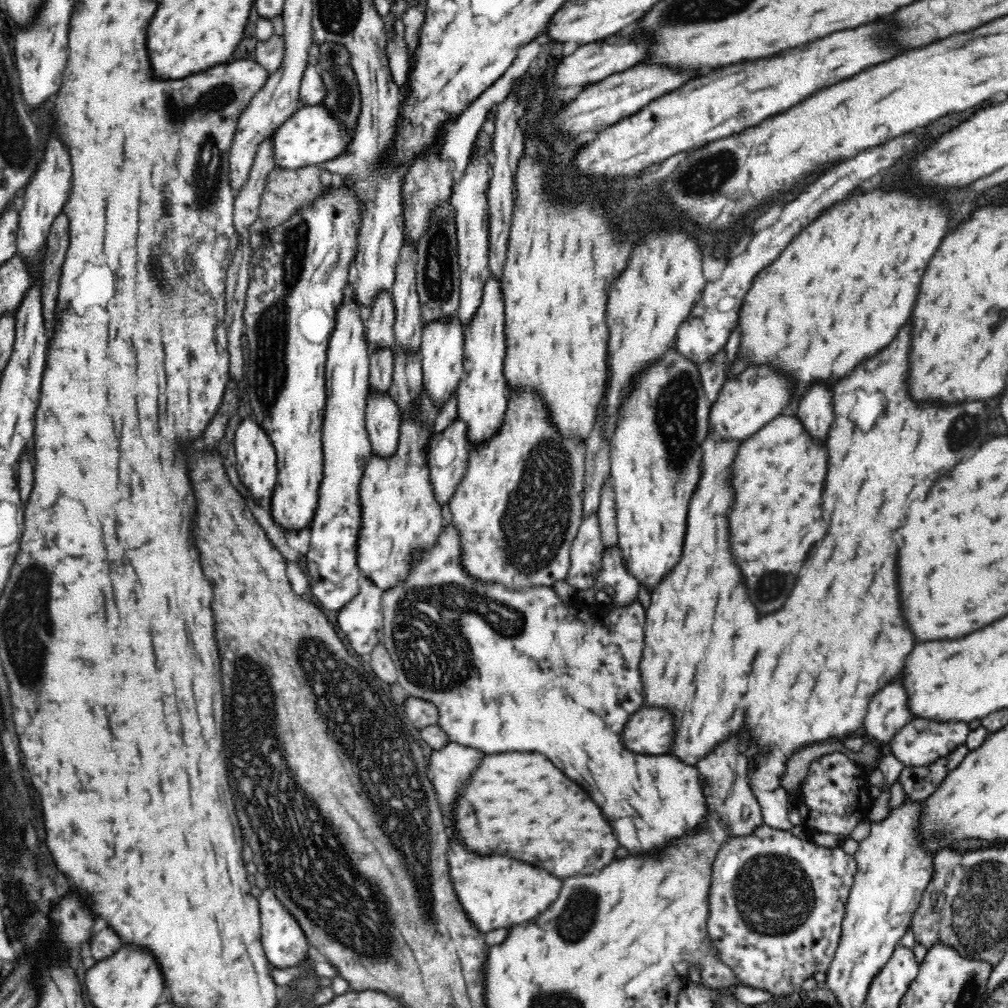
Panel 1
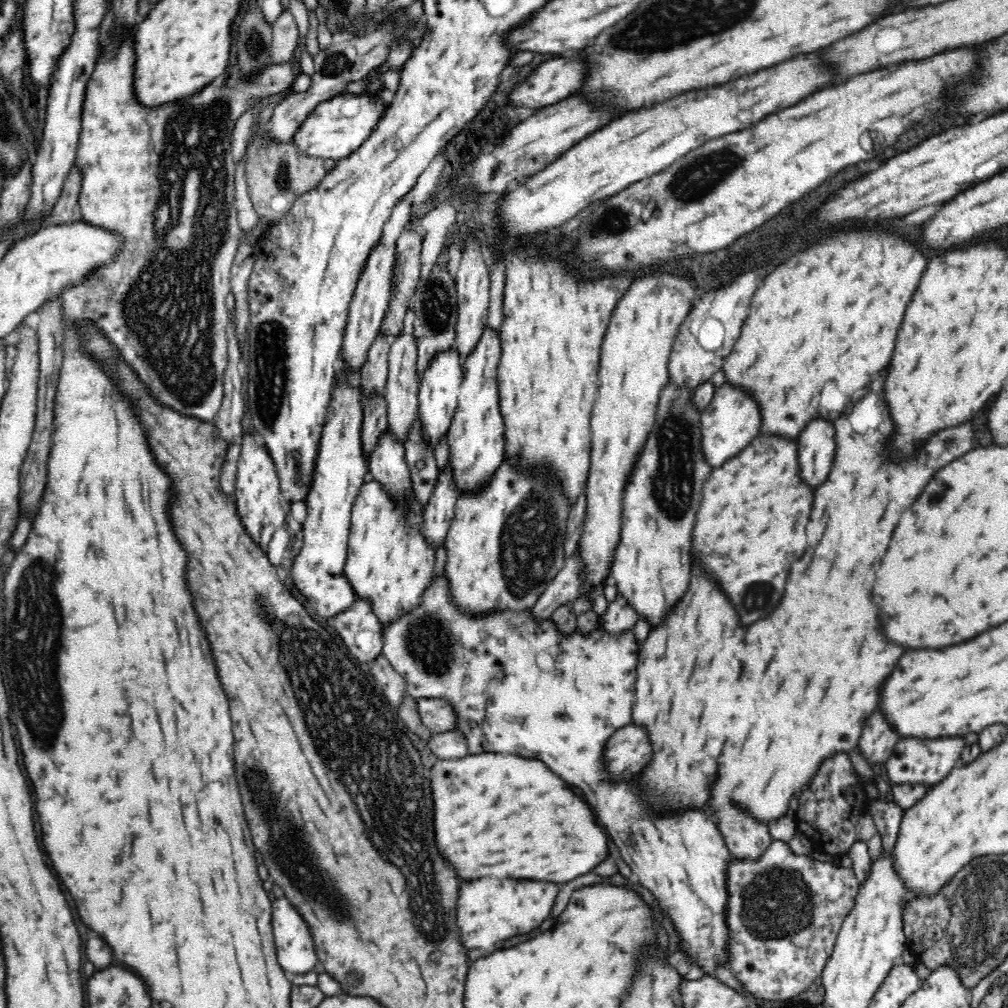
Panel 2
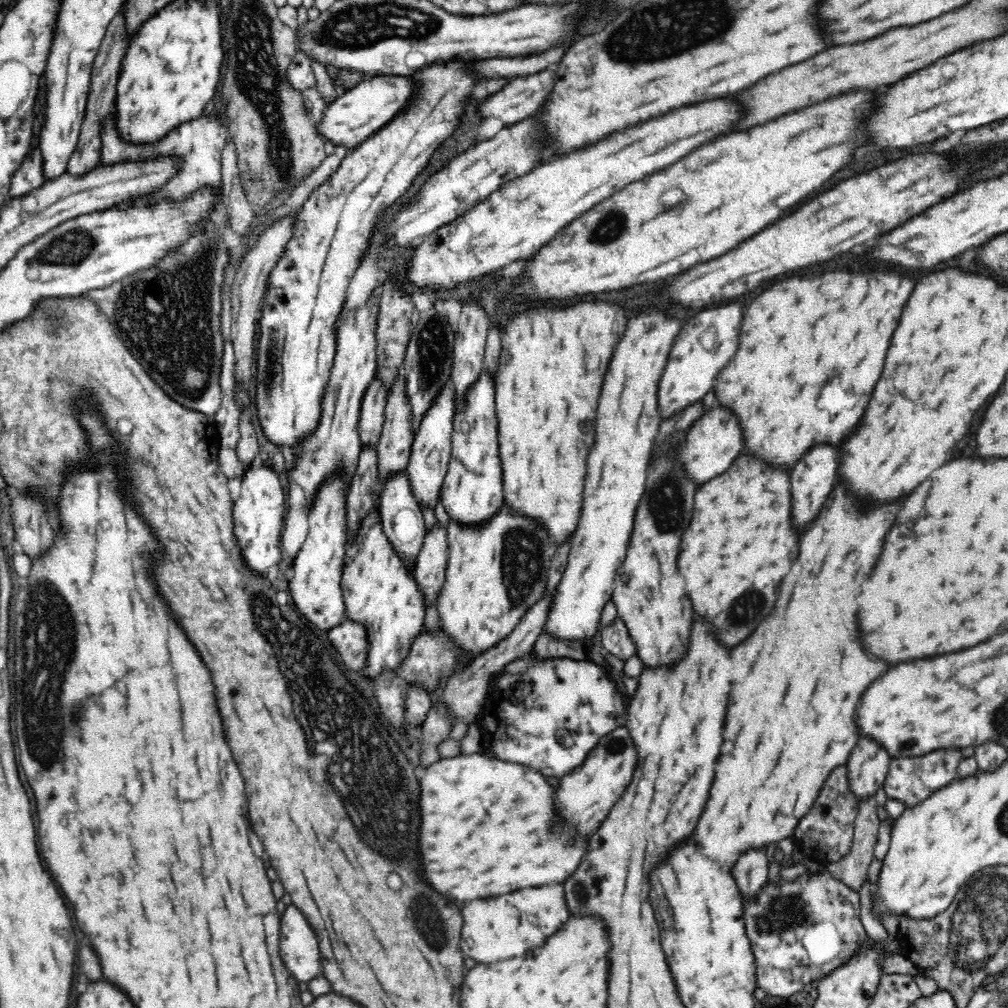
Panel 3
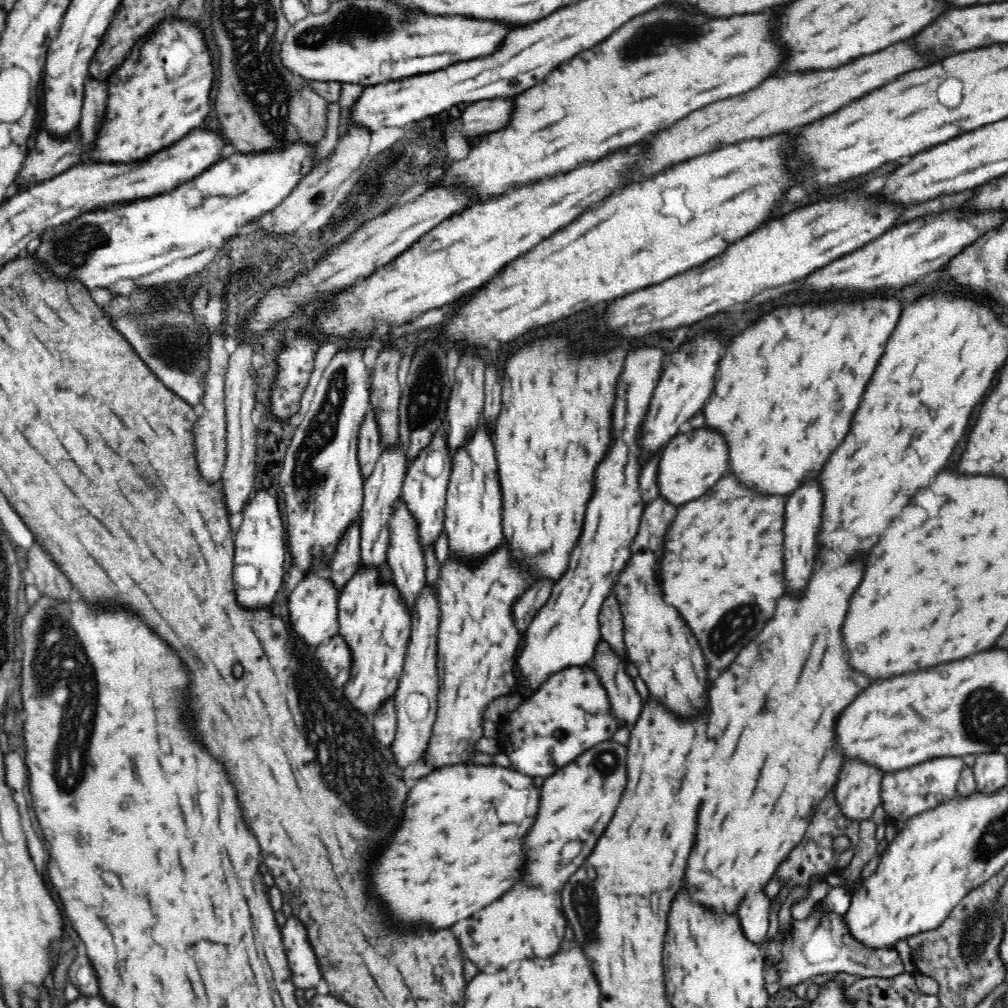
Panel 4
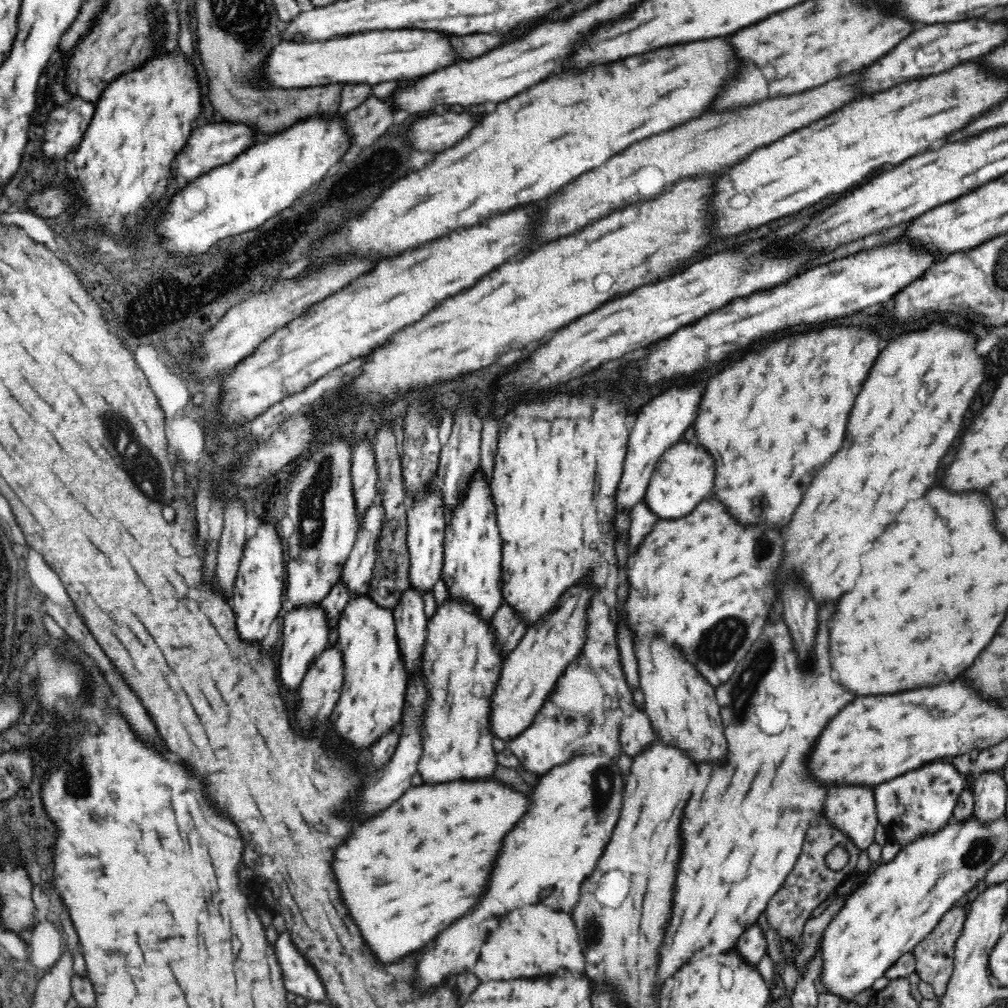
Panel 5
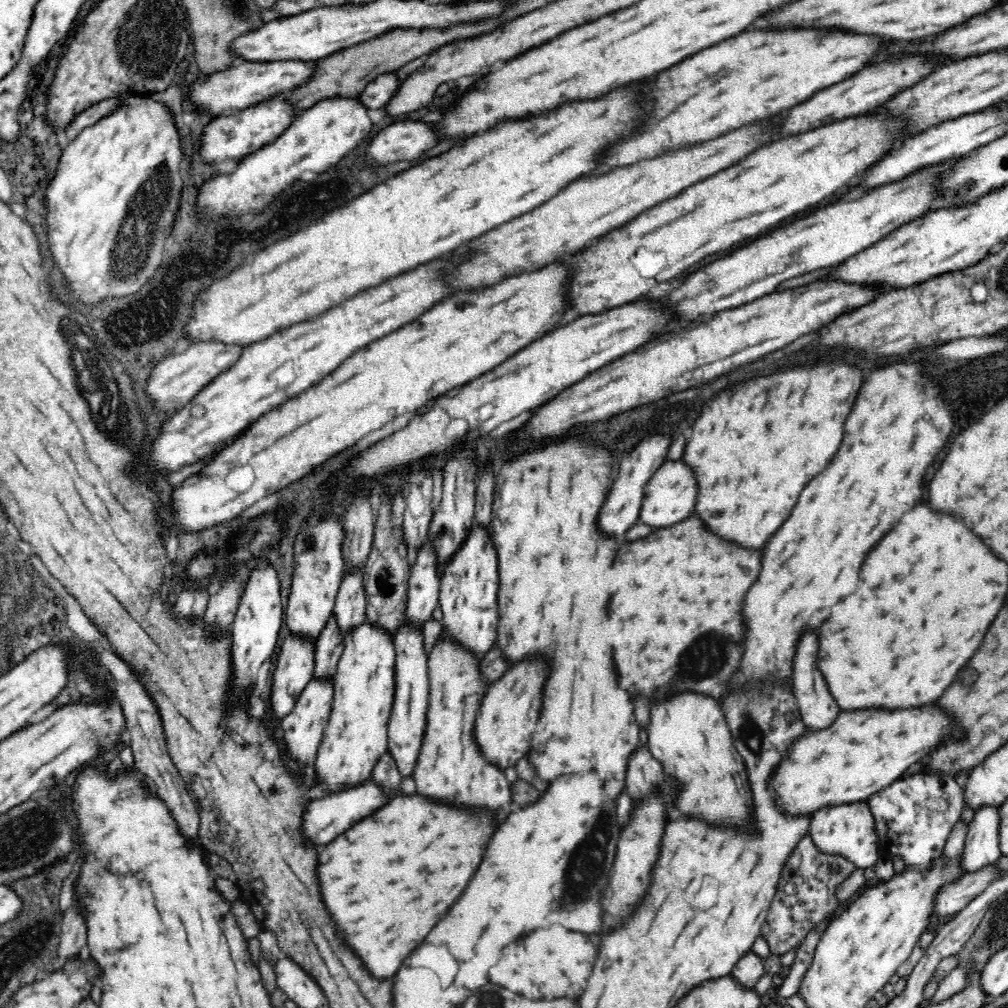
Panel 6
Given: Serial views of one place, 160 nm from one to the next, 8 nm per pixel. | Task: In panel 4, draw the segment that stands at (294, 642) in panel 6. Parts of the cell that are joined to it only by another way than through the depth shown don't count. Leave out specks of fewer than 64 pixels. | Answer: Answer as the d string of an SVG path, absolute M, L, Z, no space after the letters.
M312 571L312 574L308 574L306 578L302 578L302 581L296 590L292 592L292 595L288 597L288 623L292 628L292 633L297 636L299 640L302 640L303 644L306 642L306 646L318 646L318 644L328 644L334 636L338 635L339 622L338 622L338 605L339 593L335 590L334 584L326 578L318 578L316 572Z

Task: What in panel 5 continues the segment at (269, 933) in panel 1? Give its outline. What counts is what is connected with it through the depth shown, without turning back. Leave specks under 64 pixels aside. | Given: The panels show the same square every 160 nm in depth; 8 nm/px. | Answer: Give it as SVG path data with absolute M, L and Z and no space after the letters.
M288 932L278 934L274 955L280 965L287 992L303 996L307 1002L326 1002L326 989L316 969L299 953Z

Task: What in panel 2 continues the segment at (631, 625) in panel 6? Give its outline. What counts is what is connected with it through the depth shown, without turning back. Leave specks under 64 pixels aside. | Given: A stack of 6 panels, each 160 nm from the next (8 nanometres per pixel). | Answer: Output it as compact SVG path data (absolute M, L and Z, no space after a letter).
M760 433L740 454L712 469L692 528L692 556L720 584L748 626L772 614L784 594L788 568L806 550L812 490L798 476L796 441Z

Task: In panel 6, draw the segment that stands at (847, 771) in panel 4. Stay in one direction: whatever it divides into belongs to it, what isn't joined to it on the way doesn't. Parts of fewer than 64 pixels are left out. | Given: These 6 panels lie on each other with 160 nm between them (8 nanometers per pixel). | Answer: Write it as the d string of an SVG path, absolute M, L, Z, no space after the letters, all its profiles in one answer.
M865 801L818 810L811 816L807 834L820 853L840 855L852 862L856 868L874 867L884 854L876 835L874 817Z

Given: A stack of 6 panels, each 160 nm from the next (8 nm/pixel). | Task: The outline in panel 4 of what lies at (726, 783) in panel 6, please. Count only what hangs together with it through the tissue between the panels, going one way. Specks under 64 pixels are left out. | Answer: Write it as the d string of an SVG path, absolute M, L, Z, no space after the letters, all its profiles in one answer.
M660 496L643 509L641 523L631 546L632 556L614 586L623 614L623 636L629 660L638 669L649 697L654 697L661 706L678 717L692 719L692 716L700 716L708 704L706 662L694 634L684 624L676 608L664 604L654 572L664 556L664 534L678 509Z

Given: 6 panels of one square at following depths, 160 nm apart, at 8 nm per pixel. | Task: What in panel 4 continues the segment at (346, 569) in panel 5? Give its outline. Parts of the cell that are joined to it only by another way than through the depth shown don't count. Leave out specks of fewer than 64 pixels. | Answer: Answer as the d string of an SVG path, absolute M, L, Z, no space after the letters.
M396 447L389 451L382 451L380 458L376 461L374 472L363 484L363 505L358 522L360 523L360 562L358 569L366 567L378 567L387 558L390 542L389 522L394 510L394 504L401 490L407 473L406 457L402 455L402 449Z

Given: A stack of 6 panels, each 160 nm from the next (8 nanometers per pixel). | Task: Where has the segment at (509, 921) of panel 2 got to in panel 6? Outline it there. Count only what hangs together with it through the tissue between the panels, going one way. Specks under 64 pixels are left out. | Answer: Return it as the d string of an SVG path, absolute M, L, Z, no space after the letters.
M552 926L548 930L536 930L504 950L502 958L490 970L490 980L500 984L516 994L524 994L526 998L580 998L588 976L592 974L592 966L598 951L592 936L581 932L570 932L565 926Z

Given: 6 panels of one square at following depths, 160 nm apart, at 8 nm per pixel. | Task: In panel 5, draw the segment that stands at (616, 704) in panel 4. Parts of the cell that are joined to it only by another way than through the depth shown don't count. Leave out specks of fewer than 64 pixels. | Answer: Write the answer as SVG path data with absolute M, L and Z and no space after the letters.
M636 710L629 717L623 718L620 731L621 750L632 761L651 747L654 740L654 731L645 712Z

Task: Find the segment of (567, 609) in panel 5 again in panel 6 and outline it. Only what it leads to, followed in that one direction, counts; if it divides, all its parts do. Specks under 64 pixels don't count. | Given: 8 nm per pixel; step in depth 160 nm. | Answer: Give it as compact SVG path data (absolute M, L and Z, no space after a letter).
M524 659L510 667L500 680L493 682L482 699L474 720L472 737L488 763L504 772L529 754L532 733L540 716L542 686L548 676L546 661Z

